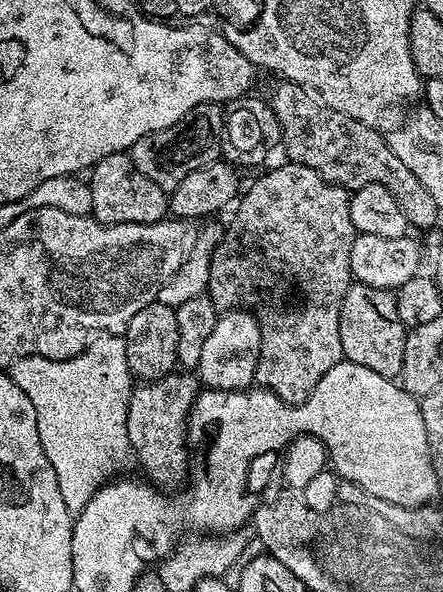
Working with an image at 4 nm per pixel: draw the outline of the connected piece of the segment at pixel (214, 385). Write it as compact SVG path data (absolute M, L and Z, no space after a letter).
M223 311L212 333L204 340L204 350L196 374L203 388L212 391L244 391L255 386L254 374L260 357L260 325L253 311Z

